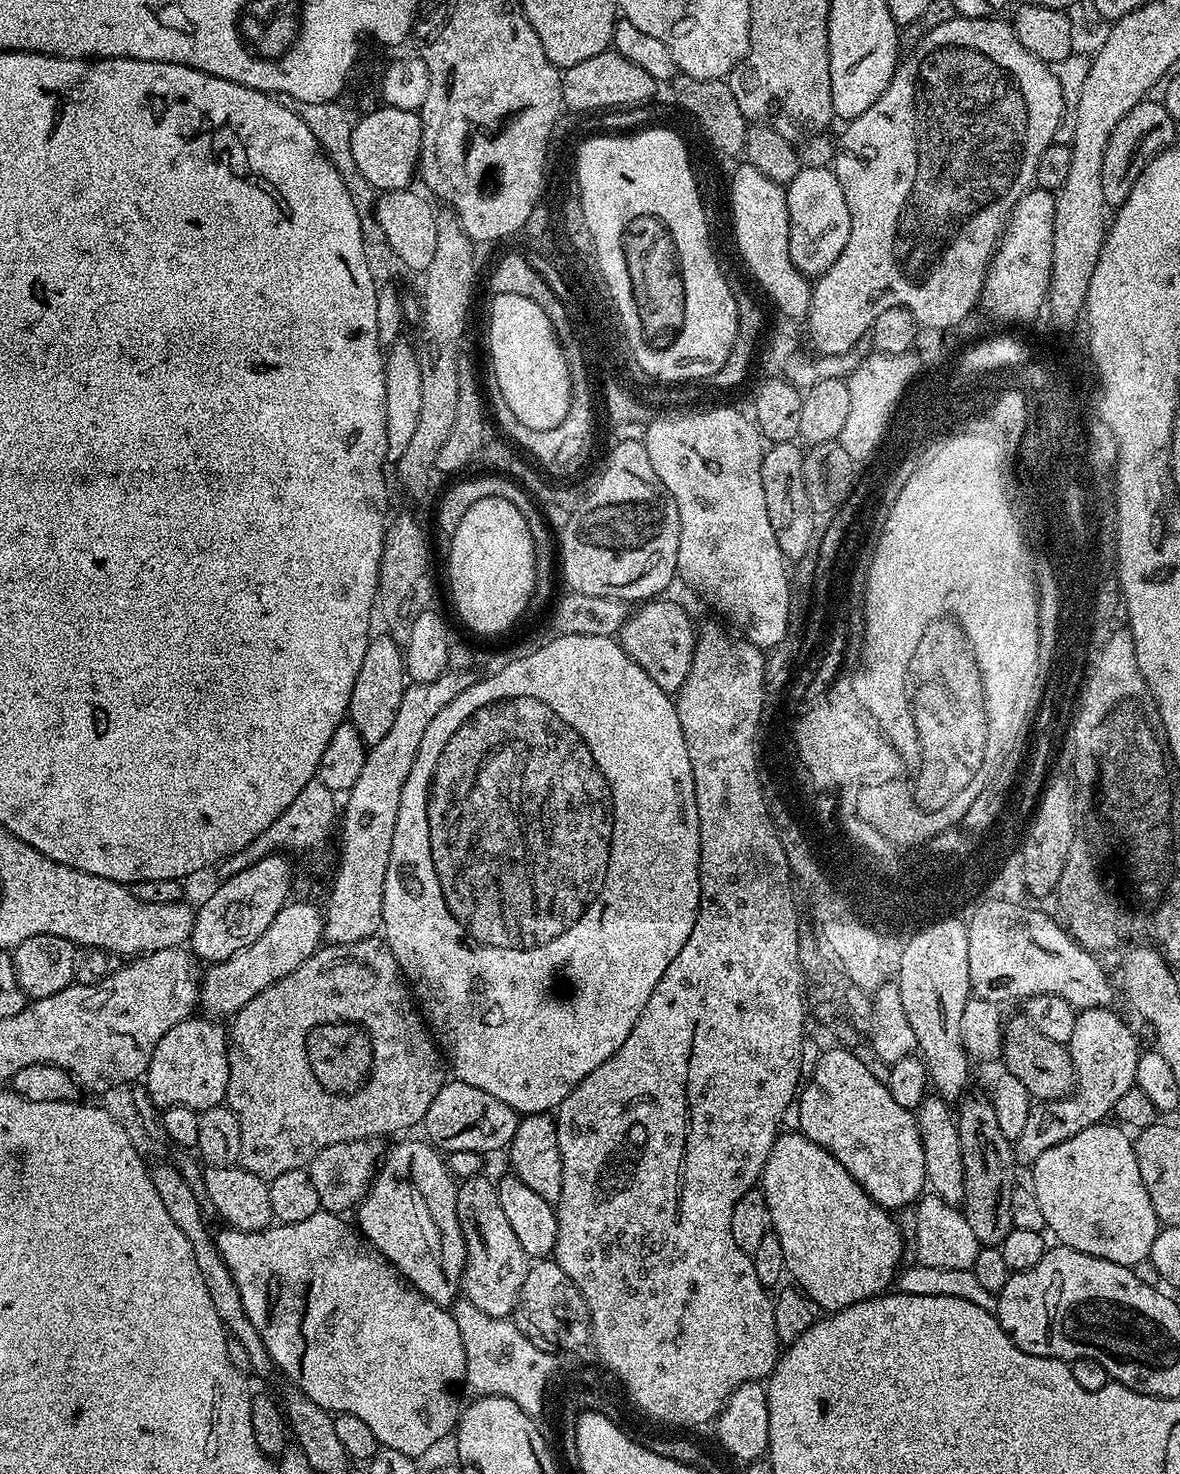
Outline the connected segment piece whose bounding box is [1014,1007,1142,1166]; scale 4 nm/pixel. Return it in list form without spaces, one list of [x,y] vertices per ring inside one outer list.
[[[1111,1007],[1085,1008],[1077,1011],[1074,1034],[1070,1034],[1070,1042],[1066,1046],[1076,1071],[1076,1086],[1060,1100],[1041,1100],[1033,1103],[1030,1118],[1026,1118],[1026,1126],[1022,1134],[1014,1141],[1015,1159],[1021,1165],[1022,1163],[1024,1166],[1031,1165],[1033,1160],[1046,1154],[1050,1146],[1058,1146],[1058,1142],[1066,1142],[1066,1138],[1074,1138],[1074,1134],[1101,1123],[1107,1117],[1104,1115],[1107,1112],[1109,1115],[1115,1109],[1118,1098],[1122,1098],[1122,1094],[1126,1094],[1126,1090],[1130,1090],[1135,1085],[1142,1045],[1136,1041],[1131,1026],[1118,1013],[1112,1011]]]

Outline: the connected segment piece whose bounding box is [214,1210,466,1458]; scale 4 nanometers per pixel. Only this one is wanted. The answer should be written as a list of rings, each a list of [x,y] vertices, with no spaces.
[[[318,1211],[310,1214],[302,1222],[293,1224],[273,1223],[260,1232],[243,1232],[231,1226],[221,1227],[221,1232],[215,1233],[214,1241],[242,1298],[246,1317],[260,1331],[261,1340],[273,1359],[275,1367],[289,1376],[291,1383],[306,1394],[308,1400],[313,1400],[333,1414],[345,1412],[354,1414],[370,1426],[374,1438],[378,1438],[381,1448],[398,1450],[398,1454],[406,1454],[413,1458],[421,1458],[439,1440],[453,1435],[460,1419],[462,1403],[456,1397],[456,1391],[464,1384],[466,1374],[466,1349],[462,1346],[462,1334],[458,1334],[458,1322],[454,1322],[451,1311],[443,1304],[435,1304],[430,1298],[422,1295],[417,1288],[413,1288],[399,1272],[364,1239],[363,1235],[351,1223],[344,1221],[335,1212]]]

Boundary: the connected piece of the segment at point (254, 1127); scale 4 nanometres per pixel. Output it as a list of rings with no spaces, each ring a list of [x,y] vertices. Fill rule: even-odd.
[[[380,938],[349,944],[325,943],[317,948],[313,956],[306,958],[306,962],[298,966],[298,970],[290,970],[286,978],[278,978],[278,982],[266,986],[266,990],[262,990],[258,998],[250,998],[250,1002],[246,1002],[246,1006],[242,1006],[239,1012],[231,1017],[227,1037],[230,1082],[226,1104],[238,1118],[242,1130],[242,1150],[238,1164],[250,1174],[269,1182],[278,1178],[278,1174],[286,1174],[286,1170],[304,1168],[319,1152],[326,1150],[326,1146],[355,1140],[375,1141],[376,1136],[388,1136],[391,1132],[400,1132],[403,1128],[414,1127],[415,1124],[417,1127],[423,1121],[426,1110],[430,1110],[434,1094],[438,1094],[438,1090],[442,1090],[446,1083],[446,1064],[442,1053],[418,1011],[418,1005],[394,954]]]

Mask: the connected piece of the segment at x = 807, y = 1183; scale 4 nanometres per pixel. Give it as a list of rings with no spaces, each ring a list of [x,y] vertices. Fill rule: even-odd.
[[[799,1130],[781,1131],[770,1150],[770,1158],[766,1158],[759,1187],[766,1198],[771,1231],[782,1246],[787,1275],[796,1279],[793,1280],[795,1287],[817,1309],[825,1308],[823,1311],[828,1314],[841,1312],[846,1306],[887,1293],[893,1287],[901,1267],[900,1259],[904,1256],[904,1236],[892,1217],[895,1215],[881,1204],[875,1204],[870,1194],[854,1182],[846,1166],[825,1148]]]

